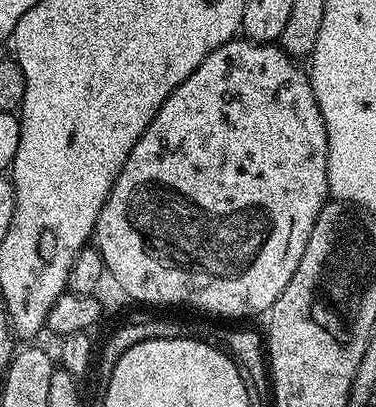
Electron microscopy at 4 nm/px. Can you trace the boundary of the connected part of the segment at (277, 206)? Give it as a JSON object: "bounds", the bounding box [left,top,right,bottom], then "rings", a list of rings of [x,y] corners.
{"bounds":[93,37,329,321],"rings":[[[236,37],[210,51],[205,61],[201,61],[201,65],[197,65],[197,69],[193,69],[193,73],[189,73],[189,77],[185,77],[173,93],[169,93],[123,162],[121,173],[111,186],[109,197],[95,222],[93,243],[101,253],[106,274],[115,278],[116,285],[129,298],[139,303],[184,303],[211,315],[235,319],[231,321],[243,321],[246,315],[259,315],[262,311],[263,314],[270,312],[285,285],[289,285],[289,277],[297,273],[301,253],[305,253],[305,245],[309,245],[309,233],[313,233],[313,225],[329,201],[325,121],[321,117],[317,97],[313,97],[308,72],[299,67],[302,66],[274,43],[252,43],[246,37]]]}

